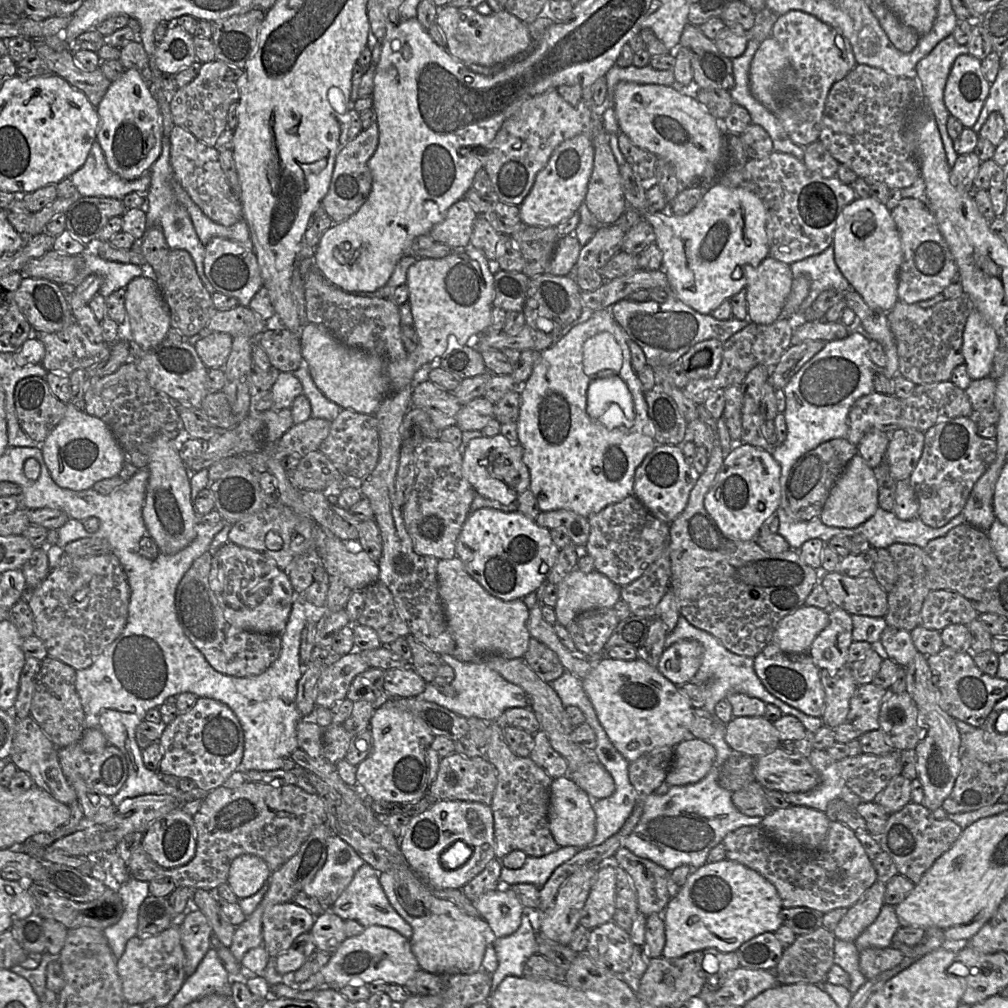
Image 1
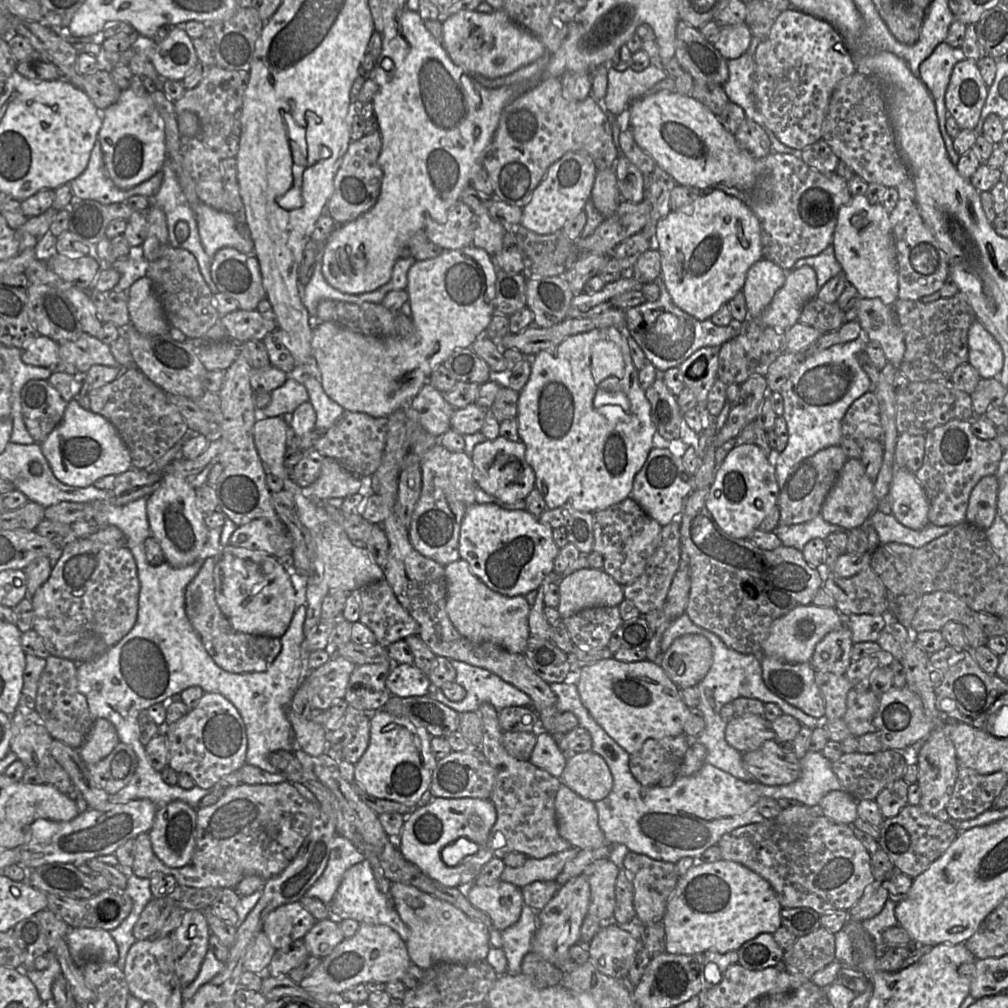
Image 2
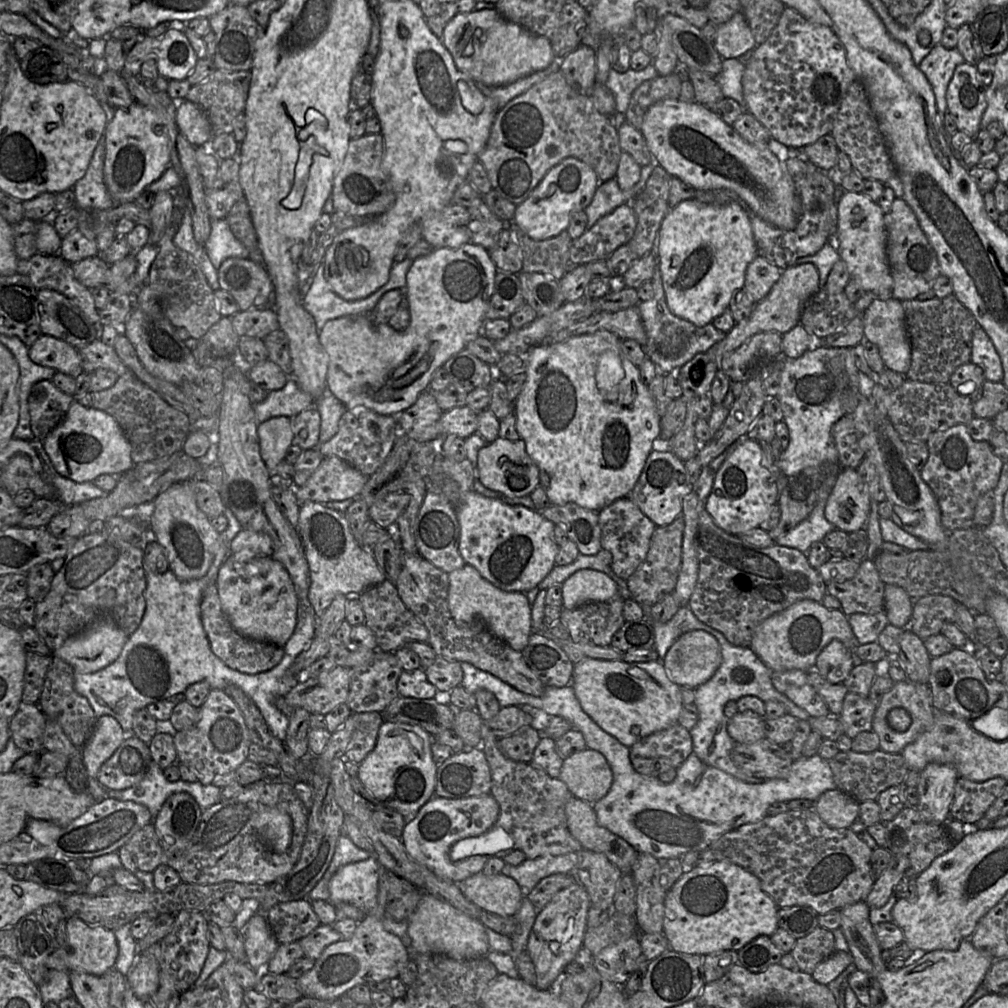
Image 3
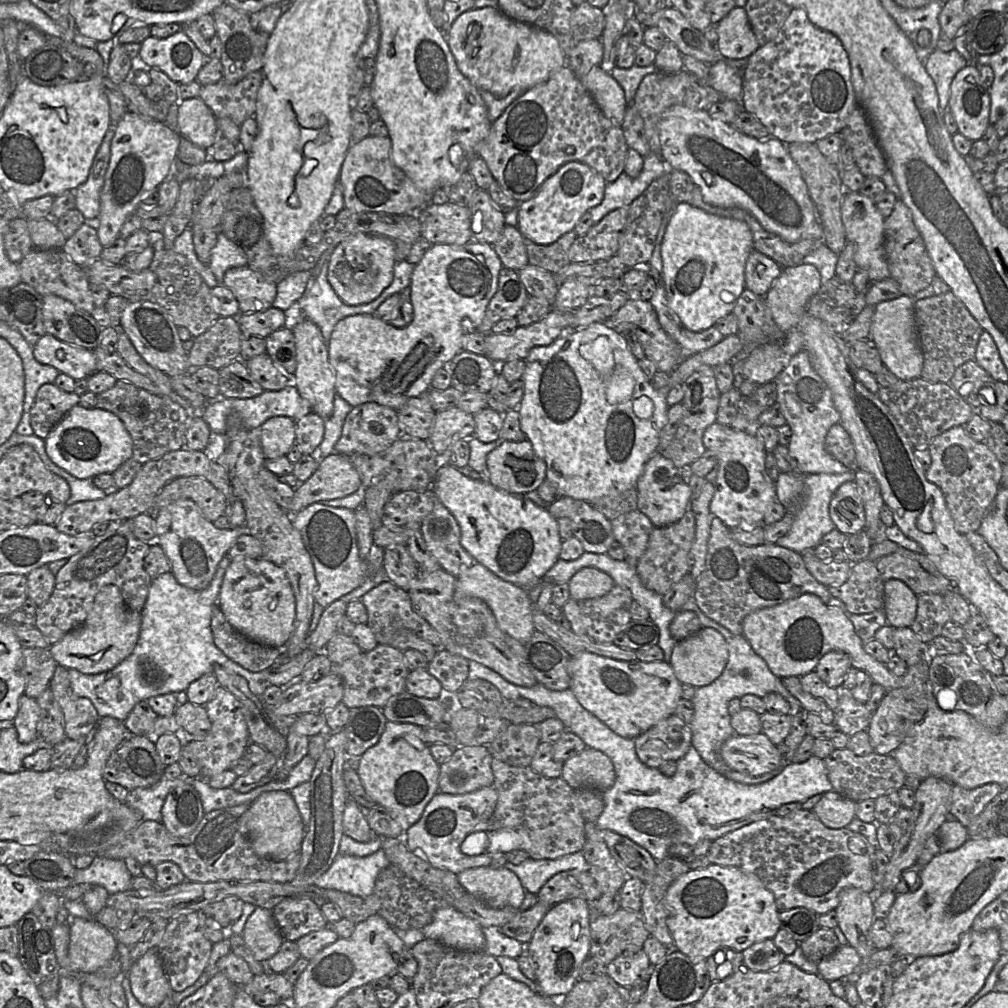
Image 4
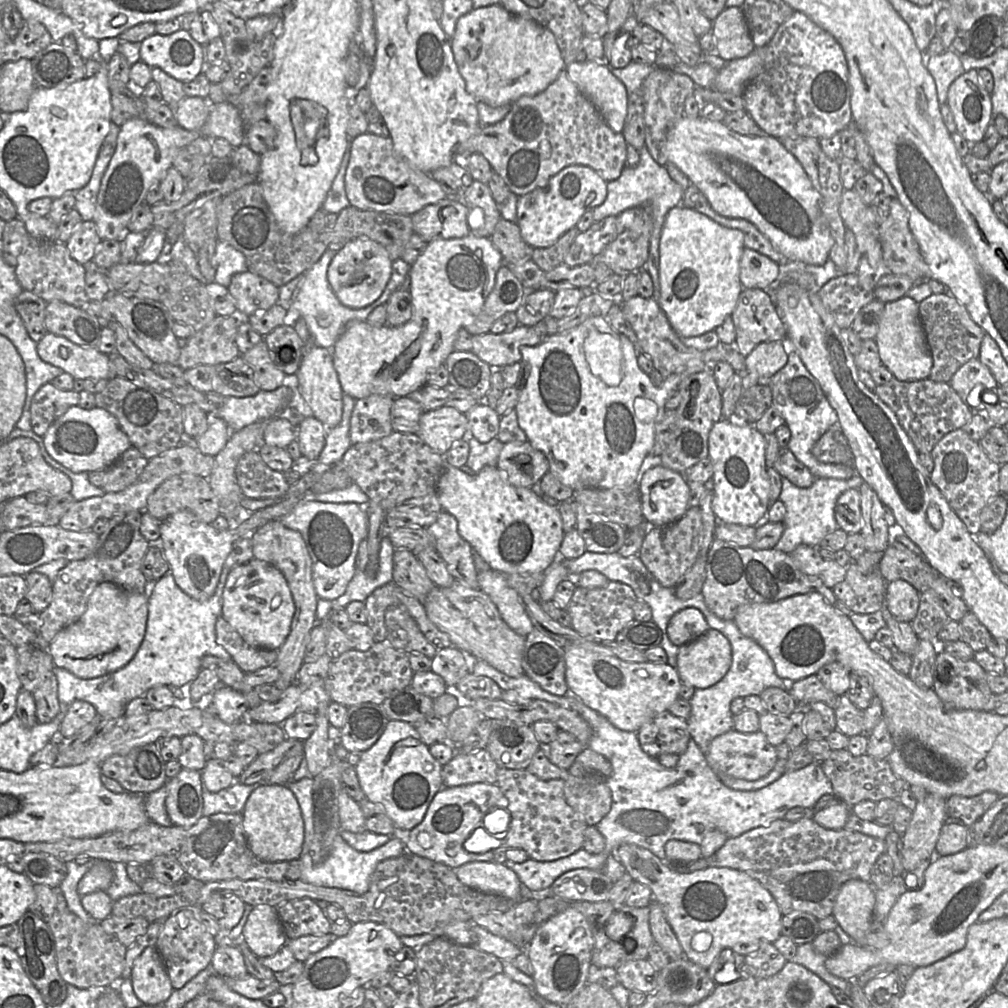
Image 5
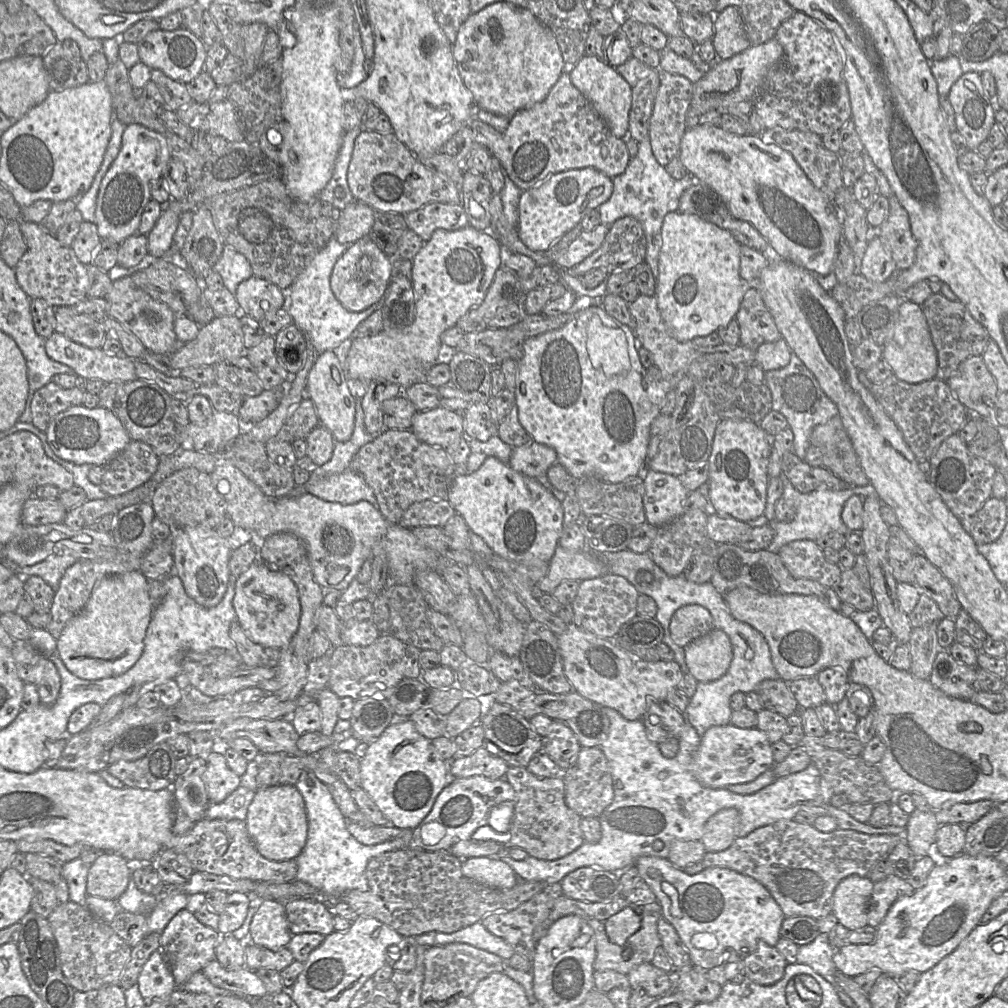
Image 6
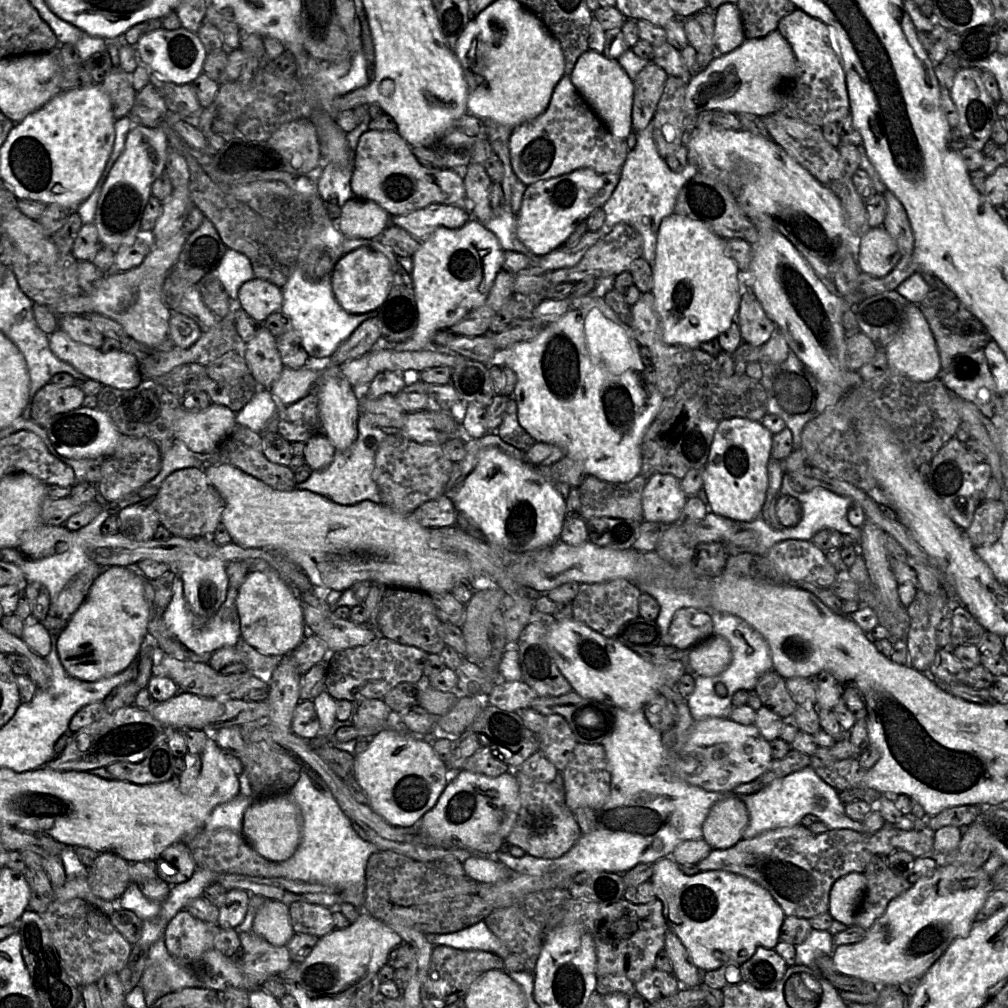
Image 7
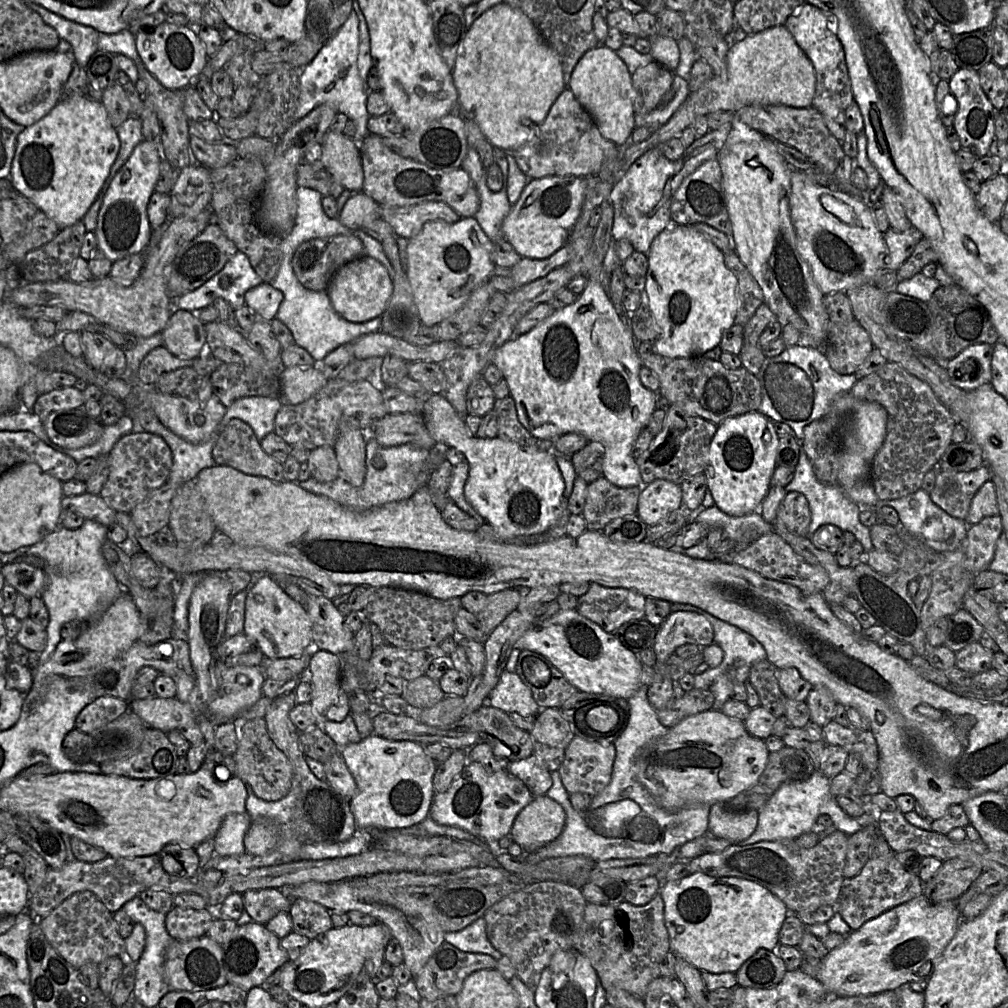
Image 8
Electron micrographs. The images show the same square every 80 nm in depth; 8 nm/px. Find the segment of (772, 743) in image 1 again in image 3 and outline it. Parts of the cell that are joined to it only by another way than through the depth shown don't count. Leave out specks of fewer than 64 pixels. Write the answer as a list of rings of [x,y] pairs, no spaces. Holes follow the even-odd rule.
[[[747,710],[737,712],[727,724],[727,732],[735,743],[754,743],[765,737],[765,718]]]

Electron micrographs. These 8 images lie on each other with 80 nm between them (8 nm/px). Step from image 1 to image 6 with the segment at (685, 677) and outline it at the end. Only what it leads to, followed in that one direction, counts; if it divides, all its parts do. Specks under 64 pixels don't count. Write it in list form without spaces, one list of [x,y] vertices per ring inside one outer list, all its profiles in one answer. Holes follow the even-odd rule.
[[[715,628],[683,649],[689,673],[698,682],[710,682],[721,678],[733,659],[730,638],[722,630]]]

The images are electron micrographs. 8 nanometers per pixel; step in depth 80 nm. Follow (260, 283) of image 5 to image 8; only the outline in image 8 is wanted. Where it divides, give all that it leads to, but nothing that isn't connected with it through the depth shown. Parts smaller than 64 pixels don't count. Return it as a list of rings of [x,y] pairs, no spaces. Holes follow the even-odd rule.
[[[264,282],[249,289],[244,297],[245,306],[249,307],[257,318],[268,322],[276,317],[284,298],[280,290]]]

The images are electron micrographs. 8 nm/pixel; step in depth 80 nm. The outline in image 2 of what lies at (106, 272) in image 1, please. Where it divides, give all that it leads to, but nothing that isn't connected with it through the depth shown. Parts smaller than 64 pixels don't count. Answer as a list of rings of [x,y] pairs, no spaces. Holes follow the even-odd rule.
[[[141,246],[131,247],[127,256],[117,258],[109,265],[120,273],[120,279],[112,291],[127,292],[136,280],[146,275],[149,263],[143,256]]]

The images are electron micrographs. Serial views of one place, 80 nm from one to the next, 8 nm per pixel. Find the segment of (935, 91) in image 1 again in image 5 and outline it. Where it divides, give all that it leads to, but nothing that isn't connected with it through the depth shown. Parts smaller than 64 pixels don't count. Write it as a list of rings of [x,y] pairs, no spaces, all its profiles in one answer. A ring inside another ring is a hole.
[[[952,49],[940,55],[926,56],[926,67],[933,76],[939,104],[947,102],[951,84],[965,73],[959,54]]]

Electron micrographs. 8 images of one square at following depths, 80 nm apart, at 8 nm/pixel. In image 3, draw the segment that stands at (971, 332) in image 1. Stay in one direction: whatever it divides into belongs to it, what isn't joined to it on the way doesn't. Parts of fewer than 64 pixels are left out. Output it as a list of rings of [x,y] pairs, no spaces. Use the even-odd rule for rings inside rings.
[[[979,325],[973,332],[970,361],[982,368],[986,380],[1002,381],[1004,372],[1000,356],[991,338]]]

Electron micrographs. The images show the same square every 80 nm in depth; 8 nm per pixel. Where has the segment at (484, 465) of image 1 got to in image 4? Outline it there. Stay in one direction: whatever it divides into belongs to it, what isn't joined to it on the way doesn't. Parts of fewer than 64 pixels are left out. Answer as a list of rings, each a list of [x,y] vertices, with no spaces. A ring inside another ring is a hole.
[[[500,441],[486,459],[486,479],[495,487],[512,494],[525,494],[536,490],[546,479],[546,464],[533,451],[531,443],[523,441]]]

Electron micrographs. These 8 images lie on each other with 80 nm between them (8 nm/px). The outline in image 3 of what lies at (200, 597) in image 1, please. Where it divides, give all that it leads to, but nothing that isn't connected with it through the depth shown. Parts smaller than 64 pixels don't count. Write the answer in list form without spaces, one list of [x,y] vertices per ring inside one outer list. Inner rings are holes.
[[[210,584],[203,592],[200,610],[202,625],[210,648],[229,668],[246,674],[255,674],[271,669],[281,660],[283,656],[282,645],[246,637],[231,626],[222,611],[215,584]]]

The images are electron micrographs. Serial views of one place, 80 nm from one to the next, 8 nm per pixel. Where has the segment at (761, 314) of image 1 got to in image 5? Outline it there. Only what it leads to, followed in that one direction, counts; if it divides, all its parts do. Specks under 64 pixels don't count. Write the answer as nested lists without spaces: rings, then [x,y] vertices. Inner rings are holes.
[[[744,249],[740,260],[740,282],[744,288],[772,290],[779,274],[778,263],[756,250]]]

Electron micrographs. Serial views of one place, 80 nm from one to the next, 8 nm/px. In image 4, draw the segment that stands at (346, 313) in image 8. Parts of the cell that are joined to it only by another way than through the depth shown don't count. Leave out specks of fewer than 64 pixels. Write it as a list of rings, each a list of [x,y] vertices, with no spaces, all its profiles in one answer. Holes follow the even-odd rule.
[[[358,233],[334,247],[330,256],[327,279],[337,296],[348,305],[362,305],[375,300],[393,281],[395,265],[392,240]]]

